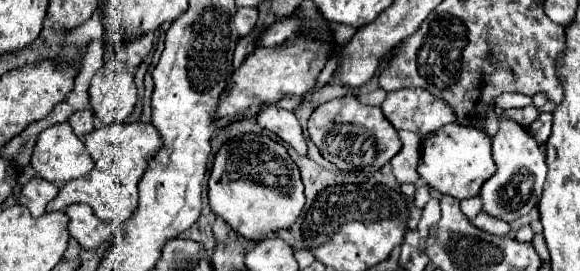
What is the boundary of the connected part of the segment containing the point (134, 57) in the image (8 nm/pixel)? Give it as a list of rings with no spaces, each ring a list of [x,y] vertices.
[[[144,34],[142,38],[132,38],[130,42],[126,42],[126,46],[122,50],[117,51],[104,47],[104,65],[92,78],[92,86],[88,90],[94,114],[104,124],[124,122],[124,118],[128,118],[132,114],[132,110],[136,106],[136,100],[138,100],[138,88],[134,83],[134,69],[152,50],[152,38],[154,38],[152,34]]]

